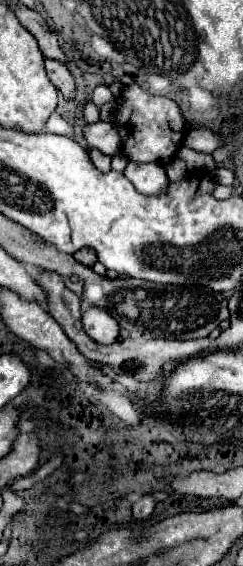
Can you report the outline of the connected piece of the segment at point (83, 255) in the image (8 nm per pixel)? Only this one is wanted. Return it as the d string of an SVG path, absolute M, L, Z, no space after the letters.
M81 248L81 250L75 252L73 256L75 256L81 264L85 264L85 266L89 266L89 268L97 262L97 254L95 254L91 248Z

